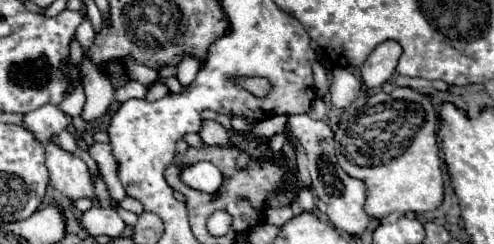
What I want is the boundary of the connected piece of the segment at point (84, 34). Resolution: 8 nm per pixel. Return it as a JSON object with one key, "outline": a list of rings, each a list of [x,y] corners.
{"outline":[[[84,16],[84,20],[82,20],[82,24],[78,26],[78,30],[76,30],[76,38],[80,40],[80,44],[82,44],[82,48],[84,48],[84,52],[88,50],[88,46],[92,44],[92,40],[94,40],[94,28],[92,28],[92,24],[90,24],[90,20]]]}

